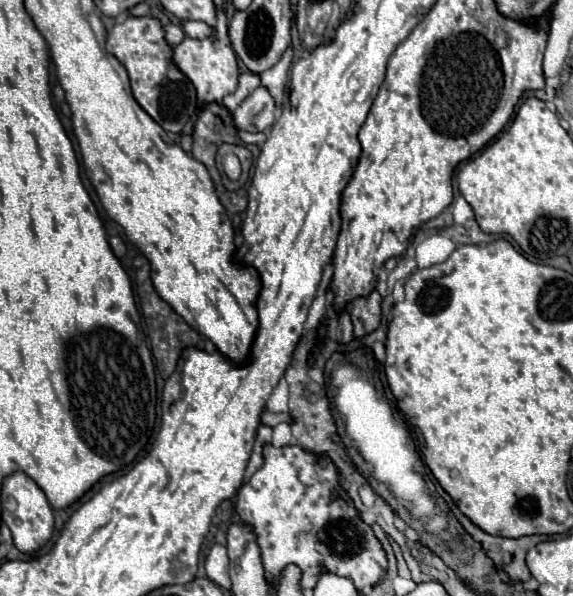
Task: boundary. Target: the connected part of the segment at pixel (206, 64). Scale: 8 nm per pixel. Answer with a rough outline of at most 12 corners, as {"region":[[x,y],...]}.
{"region":[[227,22],[217,34],[173,48],[199,104],[235,92],[237,56]]}

